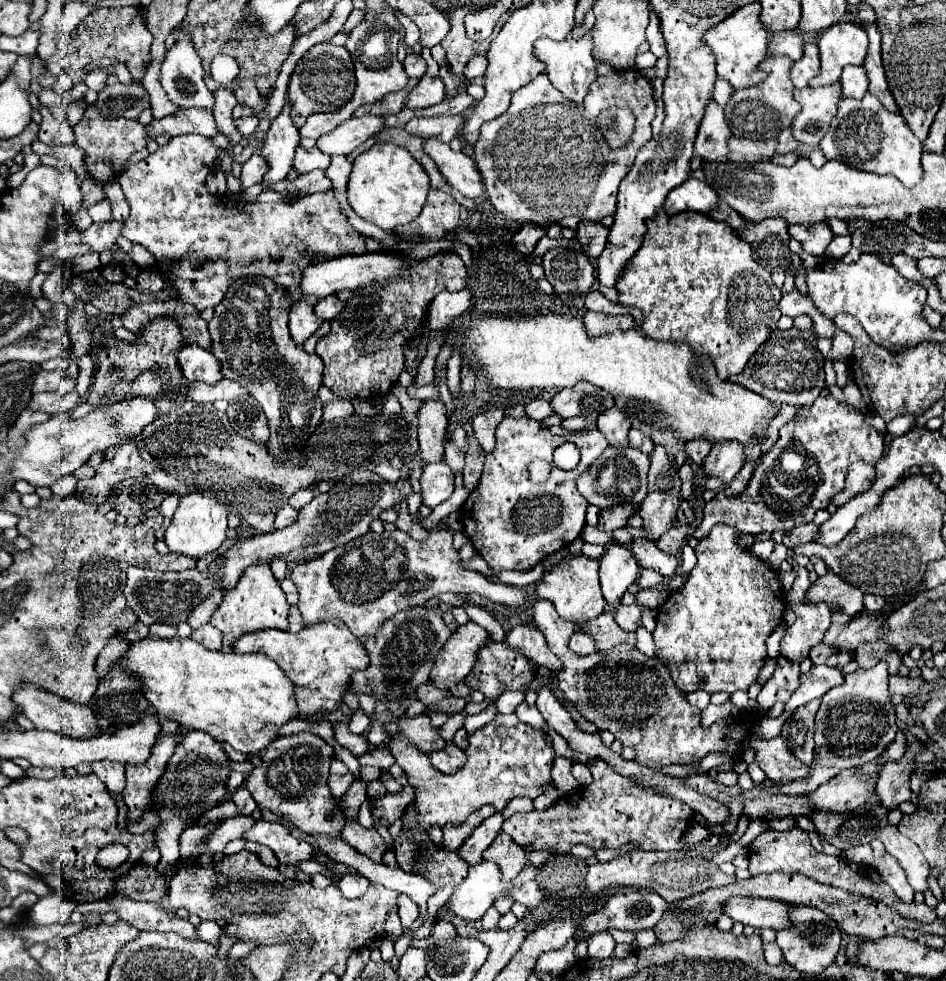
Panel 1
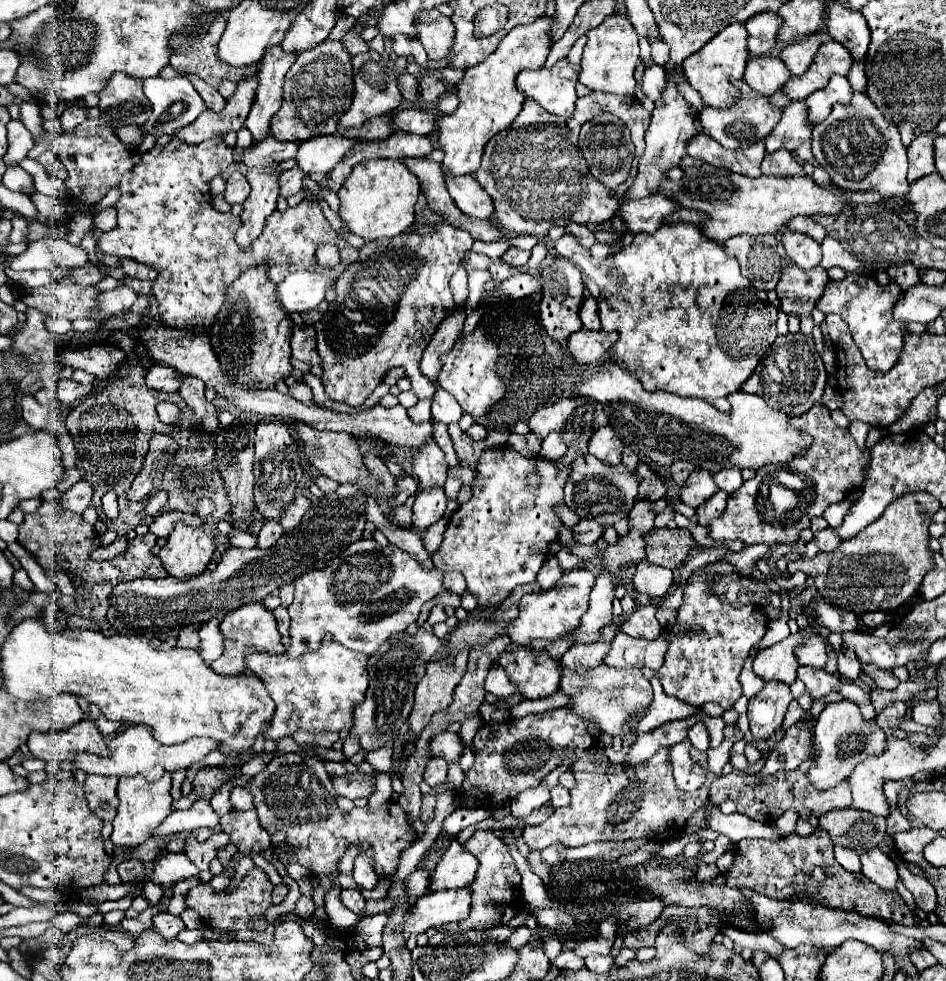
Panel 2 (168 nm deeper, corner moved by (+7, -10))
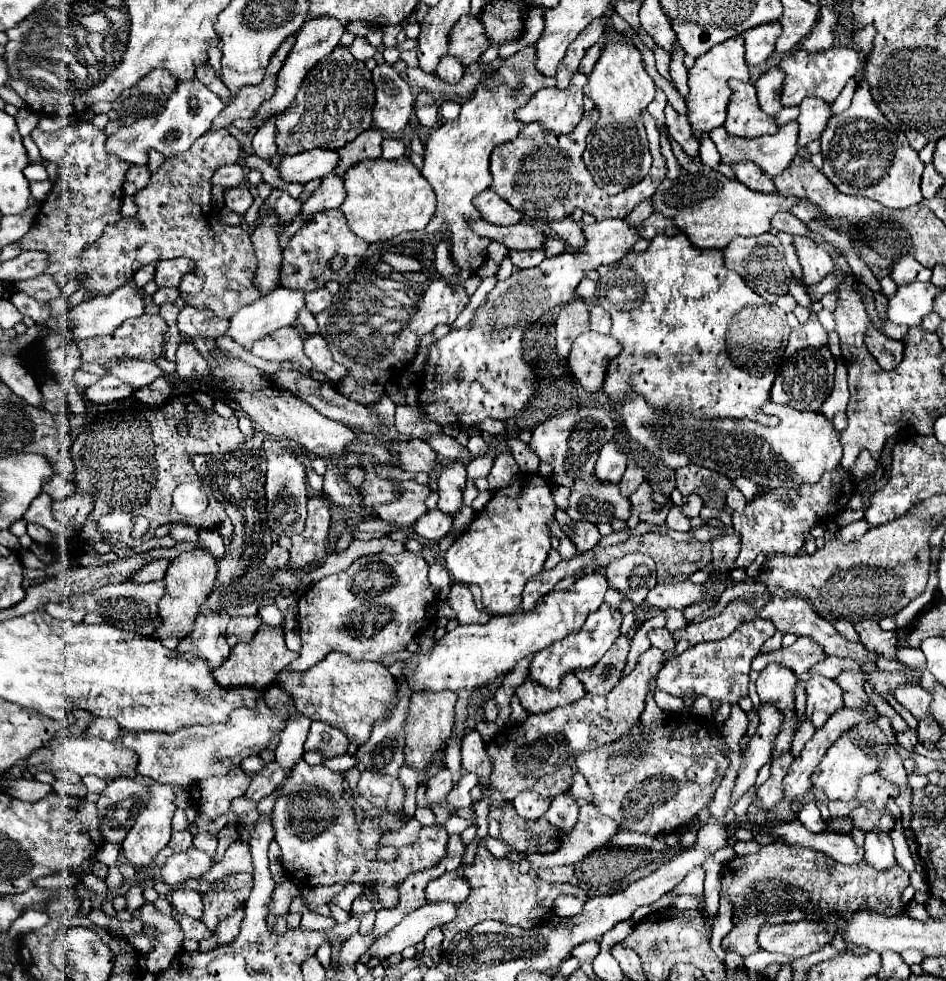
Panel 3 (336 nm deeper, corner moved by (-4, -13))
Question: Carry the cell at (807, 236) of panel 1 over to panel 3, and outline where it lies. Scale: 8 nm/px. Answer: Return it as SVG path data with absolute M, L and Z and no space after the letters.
M794 236L794 248L796 248L798 260L802 264L802 284L804 286L818 284L834 270L834 264L832 264L828 252L822 250L820 246L816 246L810 238Z

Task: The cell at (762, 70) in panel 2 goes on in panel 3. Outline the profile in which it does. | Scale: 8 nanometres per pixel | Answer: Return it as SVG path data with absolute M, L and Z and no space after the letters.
M772 68L764 76L760 76L756 82L756 92L758 92L758 104L768 116L776 116L778 110L782 108L780 104L780 90L782 90L782 70Z

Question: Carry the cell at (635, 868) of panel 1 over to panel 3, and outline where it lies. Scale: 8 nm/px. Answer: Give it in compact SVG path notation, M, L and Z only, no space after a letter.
M812 920L764 926L758 934L760 948L768 952L780 952L790 958L814 954L830 942L830 934L826 934L826 930L822 930L822 926Z

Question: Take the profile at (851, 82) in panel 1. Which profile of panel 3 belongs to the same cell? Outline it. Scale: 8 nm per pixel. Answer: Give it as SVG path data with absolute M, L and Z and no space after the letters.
M804 98L800 104L800 116L798 116L798 148L804 148L808 142L818 140L822 130L826 128L826 122L830 118L830 104L822 102L818 98Z

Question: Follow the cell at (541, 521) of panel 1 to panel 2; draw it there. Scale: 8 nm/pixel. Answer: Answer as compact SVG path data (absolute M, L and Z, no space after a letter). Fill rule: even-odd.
M491 447L485 449L477 461L477 477L473 481L473 497L463 503L449 519L445 539L439 551L433 555L433 563L439 571L461 571L467 581L467 591L479 599L481 607L497 605L511 595L517 585L533 583L537 571L549 557L549 547L559 539L559 529L563 521L555 513L555 507L563 501L563 487L569 479L571 465L563 465L559 461L549 461L543 457L523 457L513 447ZM529 473L539 473L543 477L537 491L529 493L525 485L525 477Z

